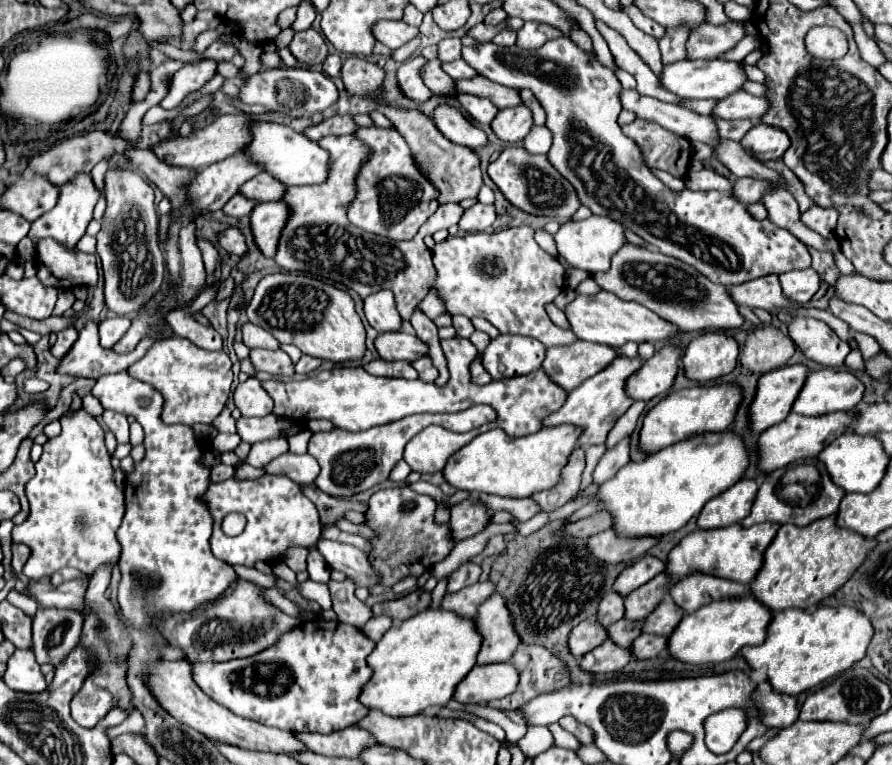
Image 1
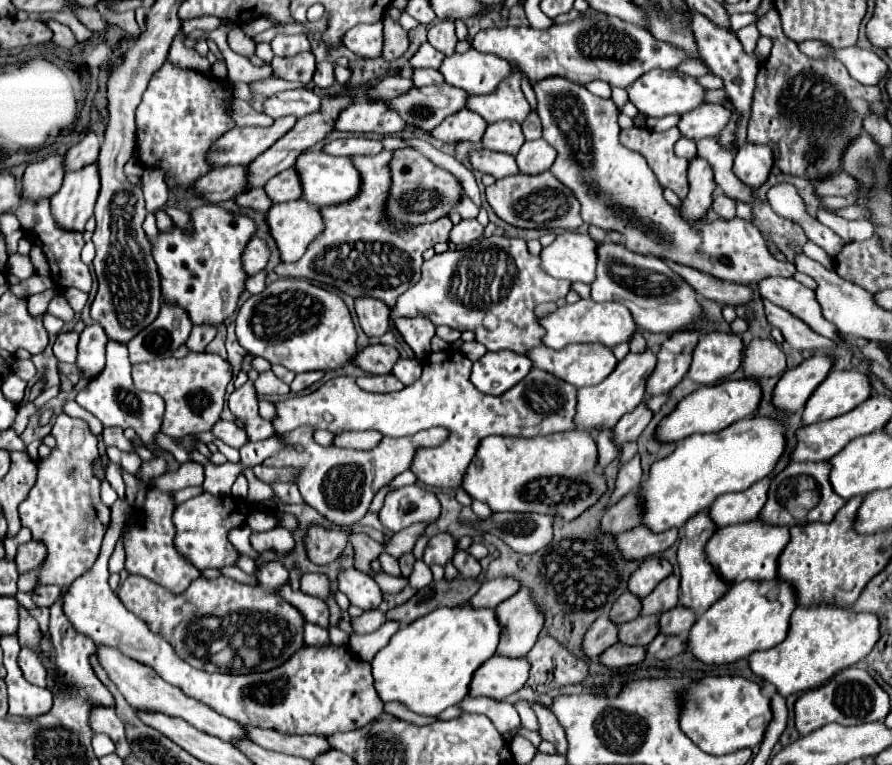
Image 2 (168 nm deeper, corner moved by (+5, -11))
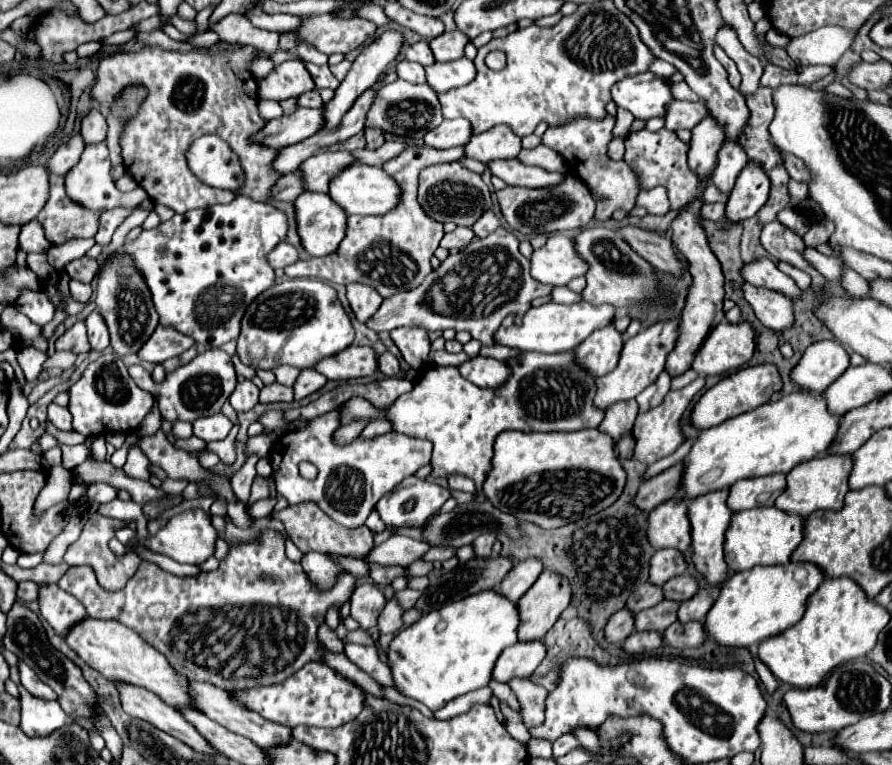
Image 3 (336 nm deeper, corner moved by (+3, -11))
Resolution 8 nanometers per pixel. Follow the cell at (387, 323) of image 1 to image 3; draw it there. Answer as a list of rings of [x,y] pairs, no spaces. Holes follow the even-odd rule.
[[[349,284],[347,286],[347,300],[357,316],[359,322],[367,322],[373,312],[379,310],[383,298],[379,296],[379,292],[375,288],[369,288],[365,284]]]

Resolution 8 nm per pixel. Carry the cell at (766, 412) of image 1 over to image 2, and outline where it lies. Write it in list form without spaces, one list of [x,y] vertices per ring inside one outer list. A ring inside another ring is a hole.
[[[815,354],[799,366],[787,370],[773,392],[773,404],[785,412],[795,412],[805,406],[815,388],[827,378],[835,360],[827,354]]]

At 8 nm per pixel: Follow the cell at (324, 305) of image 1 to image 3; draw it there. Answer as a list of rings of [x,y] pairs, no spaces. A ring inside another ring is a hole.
[[[293,278],[293,280],[285,280],[281,284],[267,288],[249,304],[249,308],[245,310],[245,316],[241,320],[241,338],[237,338],[237,354],[241,356],[241,360],[249,360],[249,364],[253,368],[271,370],[277,364],[289,364],[299,370],[305,370],[305,368],[313,368],[323,358],[345,350],[347,346],[351,346],[353,338],[355,338],[355,332],[353,332],[351,320],[349,320],[347,312],[343,310],[335,288],[327,282],[313,280],[313,278]],[[255,340],[265,344],[265,358],[251,362],[247,350],[249,350],[249,344]]]

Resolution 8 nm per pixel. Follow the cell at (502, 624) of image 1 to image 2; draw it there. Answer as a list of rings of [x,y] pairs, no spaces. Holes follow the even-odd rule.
[[[521,588],[517,594],[501,602],[495,612],[499,624],[503,626],[497,654],[511,658],[527,656],[527,652],[537,642],[539,632],[543,630],[543,612],[535,608],[531,592],[527,592],[527,588]]]

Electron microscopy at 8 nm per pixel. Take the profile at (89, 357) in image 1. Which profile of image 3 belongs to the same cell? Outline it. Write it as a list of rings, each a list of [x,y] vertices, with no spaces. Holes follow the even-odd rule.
[[[91,312],[85,320],[87,324],[87,336],[89,336],[89,344],[91,350],[99,350],[103,352],[109,346],[109,332],[107,332],[107,324],[103,322],[99,312]]]

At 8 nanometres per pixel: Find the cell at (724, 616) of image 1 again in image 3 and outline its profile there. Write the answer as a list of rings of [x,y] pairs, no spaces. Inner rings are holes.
[[[789,562],[785,566],[753,568],[749,572],[733,574],[721,586],[719,598],[707,612],[705,632],[717,646],[725,648],[751,648],[761,644],[801,620],[807,596],[821,584],[823,578],[823,572],[809,562]]]

